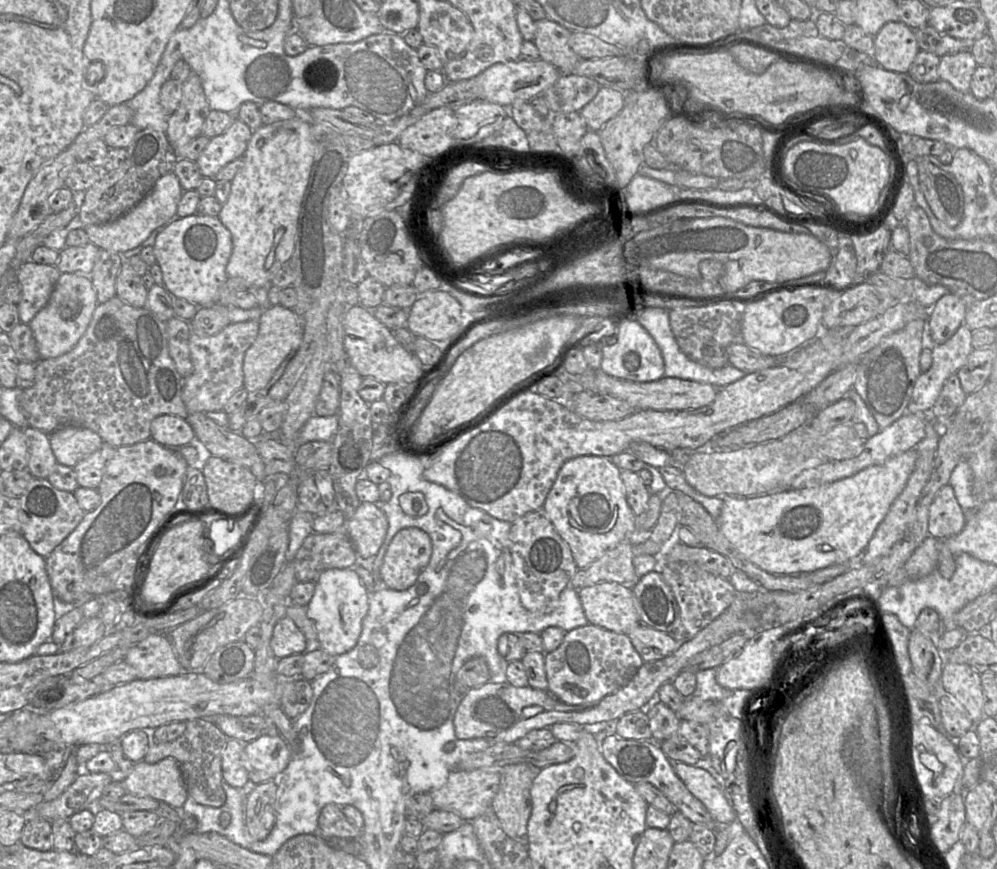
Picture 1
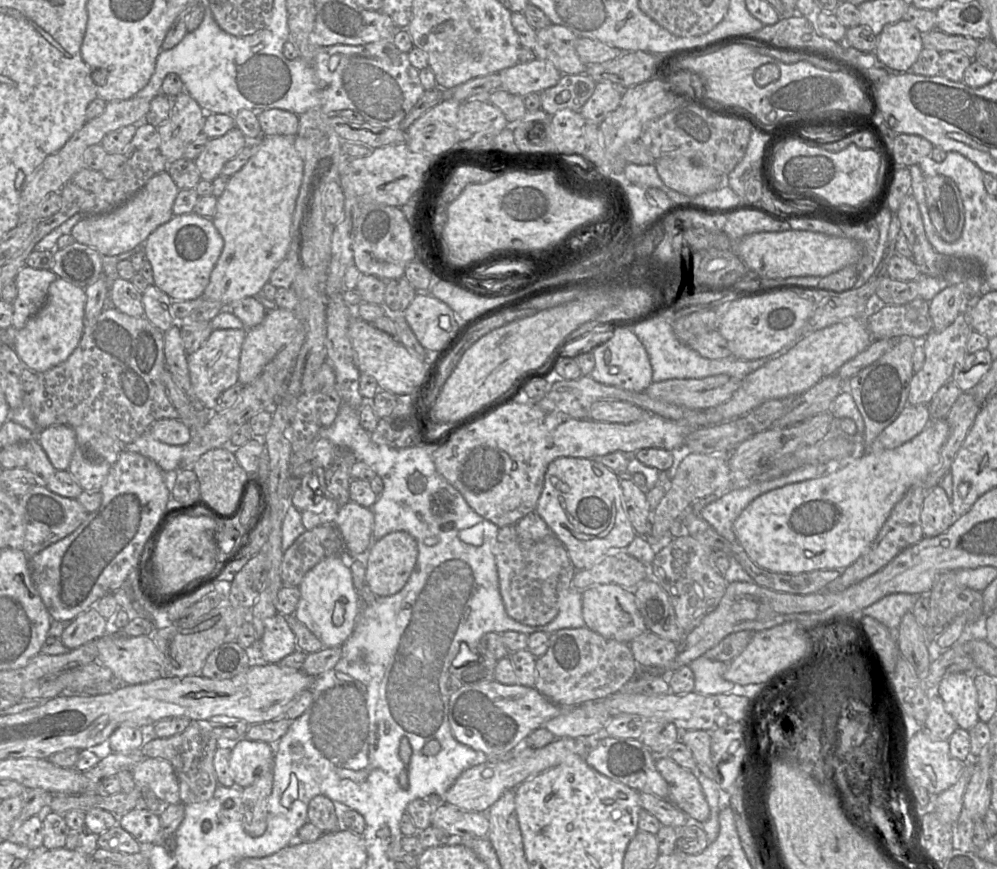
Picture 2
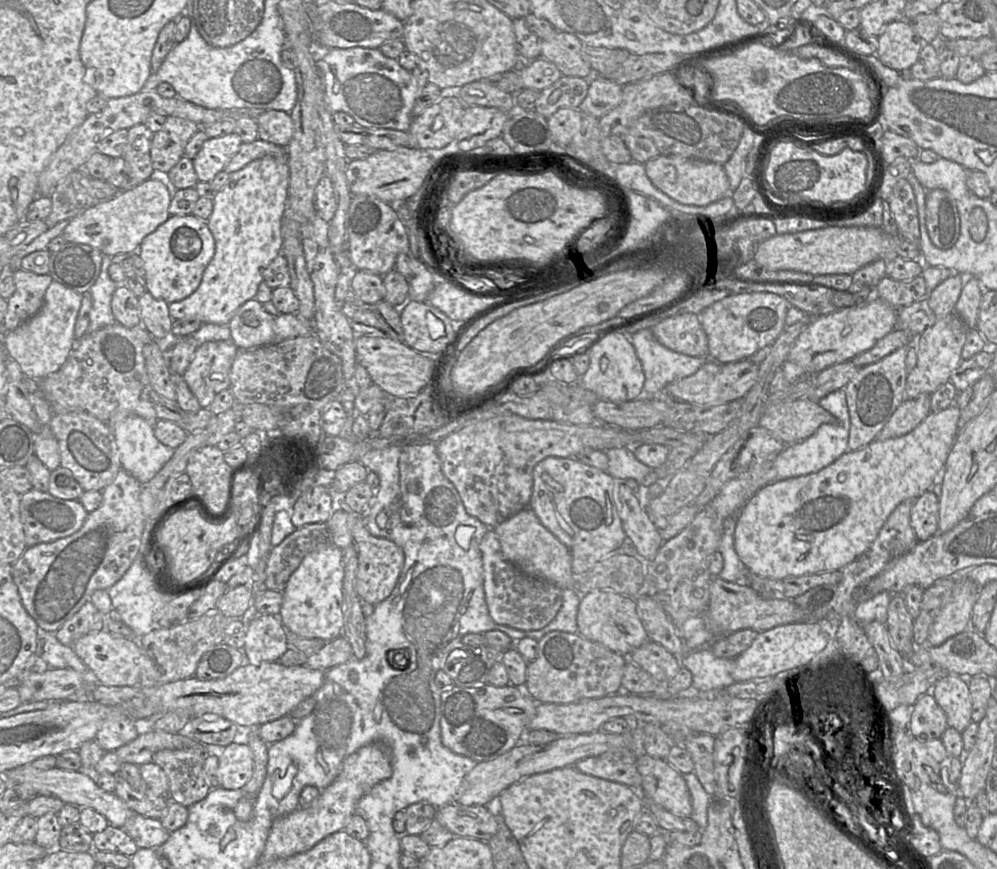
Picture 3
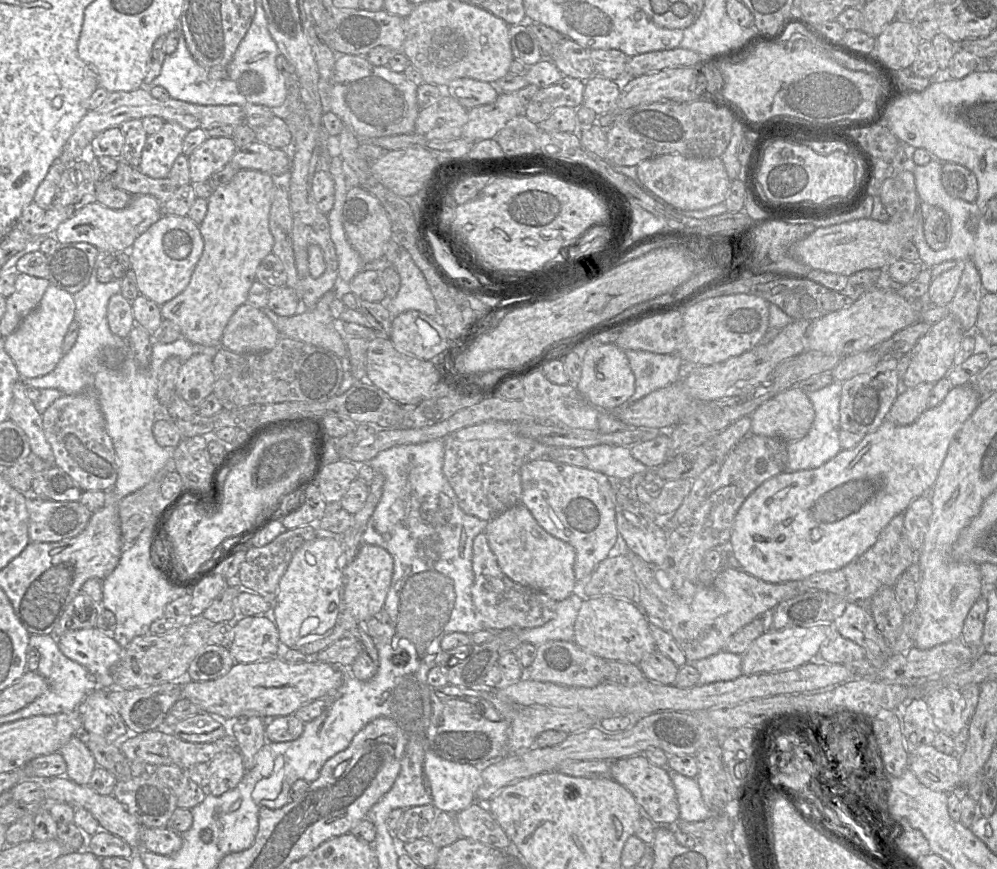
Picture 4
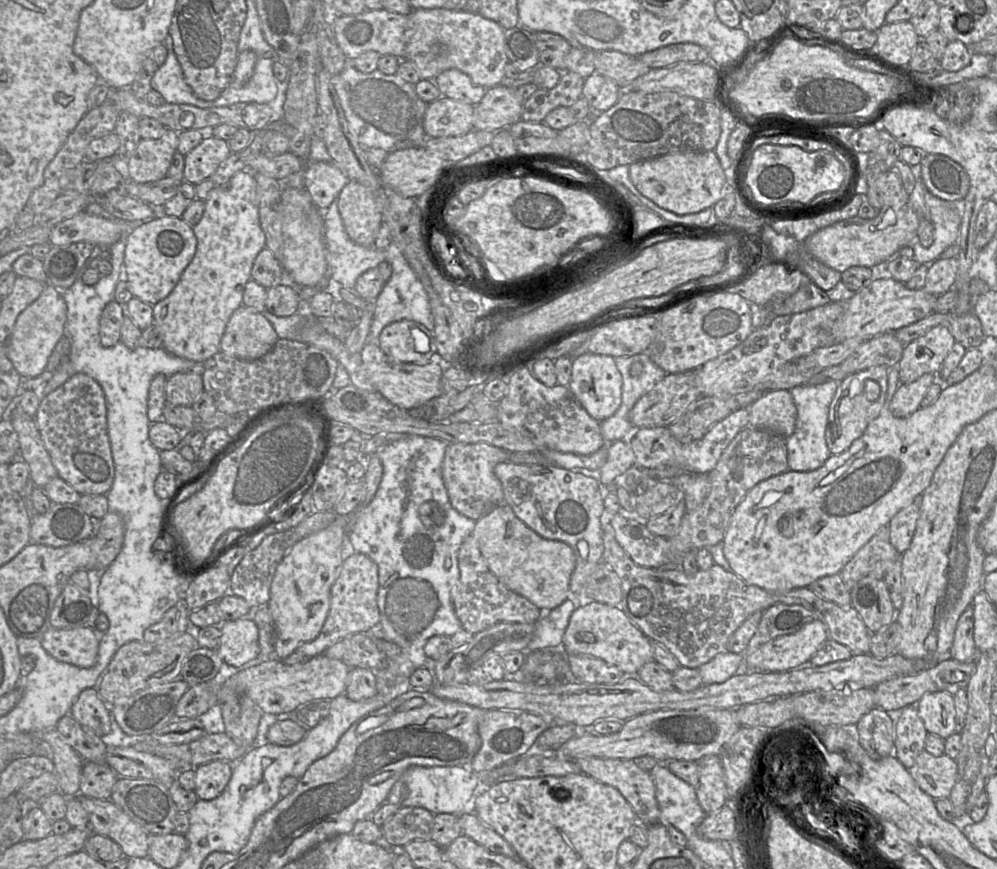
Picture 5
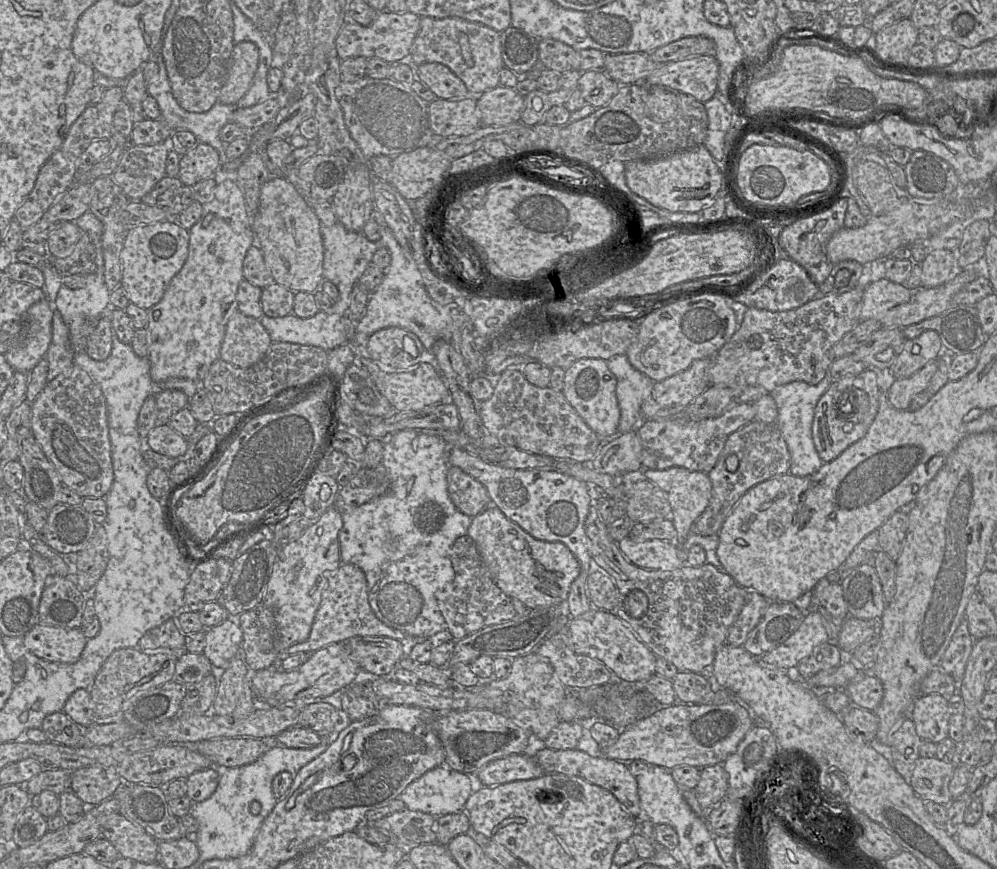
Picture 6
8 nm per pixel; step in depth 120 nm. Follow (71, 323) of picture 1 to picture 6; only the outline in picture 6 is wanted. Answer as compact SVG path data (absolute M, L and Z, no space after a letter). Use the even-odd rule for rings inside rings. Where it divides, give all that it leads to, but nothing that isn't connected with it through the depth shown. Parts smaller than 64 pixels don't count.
M44 298L22 315L19 341L4 354L15 371L29 373L45 358L52 342L54 310L57 310L54 303Z

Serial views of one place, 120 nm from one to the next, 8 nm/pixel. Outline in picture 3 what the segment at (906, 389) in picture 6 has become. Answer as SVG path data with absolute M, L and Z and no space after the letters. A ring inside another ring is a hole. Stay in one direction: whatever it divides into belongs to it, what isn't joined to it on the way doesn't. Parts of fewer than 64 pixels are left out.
M930 394L905 398L897 407L875 440L900 437L916 428L931 412Z

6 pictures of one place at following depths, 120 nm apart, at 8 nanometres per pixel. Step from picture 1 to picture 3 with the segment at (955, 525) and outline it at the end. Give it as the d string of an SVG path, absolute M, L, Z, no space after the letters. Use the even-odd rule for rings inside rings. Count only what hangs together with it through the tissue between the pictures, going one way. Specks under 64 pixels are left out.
M927 490L913 501L910 522L920 542L938 533L939 500L938 495Z

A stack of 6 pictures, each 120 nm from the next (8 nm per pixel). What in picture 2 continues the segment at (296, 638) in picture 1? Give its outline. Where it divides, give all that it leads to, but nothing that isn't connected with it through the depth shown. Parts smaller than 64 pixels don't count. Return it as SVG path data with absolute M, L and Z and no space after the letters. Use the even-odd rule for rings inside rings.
M277 613L267 619L264 633L259 640L259 659L268 664L279 664L281 659L296 649L296 638L285 616Z

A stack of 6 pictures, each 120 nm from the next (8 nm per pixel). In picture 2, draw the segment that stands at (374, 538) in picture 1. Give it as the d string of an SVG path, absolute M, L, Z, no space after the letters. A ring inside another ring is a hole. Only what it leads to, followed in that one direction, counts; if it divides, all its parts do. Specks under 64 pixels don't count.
M349 501L339 508L334 523L344 539L348 561L370 549L374 528L371 508Z

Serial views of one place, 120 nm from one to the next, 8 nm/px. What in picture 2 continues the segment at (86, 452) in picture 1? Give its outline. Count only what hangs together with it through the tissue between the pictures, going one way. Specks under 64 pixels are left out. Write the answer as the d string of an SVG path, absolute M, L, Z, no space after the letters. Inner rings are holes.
M53 425L41 429L37 440L56 470L68 470L76 447L76 434L73 427Z

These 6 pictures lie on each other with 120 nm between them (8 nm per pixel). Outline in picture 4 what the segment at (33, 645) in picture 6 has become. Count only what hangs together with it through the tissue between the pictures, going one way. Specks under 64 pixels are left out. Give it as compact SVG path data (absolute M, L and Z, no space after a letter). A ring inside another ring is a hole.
M98 628L68 631L57 638L61 652L84 666L107 691L114 689L112 667L121 658L122 648Z

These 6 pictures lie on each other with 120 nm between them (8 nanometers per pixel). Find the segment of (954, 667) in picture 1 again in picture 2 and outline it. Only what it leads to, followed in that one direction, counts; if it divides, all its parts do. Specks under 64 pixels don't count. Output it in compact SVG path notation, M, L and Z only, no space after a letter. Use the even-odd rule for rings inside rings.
M956 672L944 677L934 691L957 726L970 730L978 721L974 674Z

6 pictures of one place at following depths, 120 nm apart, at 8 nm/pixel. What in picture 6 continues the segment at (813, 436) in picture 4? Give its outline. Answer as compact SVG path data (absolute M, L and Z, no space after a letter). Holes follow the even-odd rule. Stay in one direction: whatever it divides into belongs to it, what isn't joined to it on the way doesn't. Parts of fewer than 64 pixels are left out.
M827 374L817 385L810 385L803 381L793 381L778 386L770 392L778 410L775 424L782 434L790 453L788 473L793 476L805 477L814 474L823 464L813 442L812 424L816 405L833 381L831 376Z

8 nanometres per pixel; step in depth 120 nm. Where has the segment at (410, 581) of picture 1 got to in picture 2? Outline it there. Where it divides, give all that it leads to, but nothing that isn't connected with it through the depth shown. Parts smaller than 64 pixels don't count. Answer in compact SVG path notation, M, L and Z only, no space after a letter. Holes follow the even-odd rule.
M392 532L374 542L365 565L365 582L377 597L392 596L399 592L409 579L418 557L416 540L407 532Z

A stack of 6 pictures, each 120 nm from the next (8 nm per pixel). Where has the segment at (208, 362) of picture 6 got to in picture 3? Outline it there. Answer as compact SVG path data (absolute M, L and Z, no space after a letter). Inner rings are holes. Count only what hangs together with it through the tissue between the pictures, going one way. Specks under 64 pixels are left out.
M265 156L261 159L257 159L243 167L242 169L229 174L229 179L221 190L215 192L213 195L213 211L211 216L207 220L208 227L215 240L215 254L206 267L201 283L199 287L187 298L173 302L169 304L169 314L172 319L197 319L203 324L212 323L217 325L228 325L231 318L237 312L237 310L248 300L254 299L257 293L258 287L263 280L263 272L269 266L269 264L280 254L282 254L282 219L285 211L285 204L288 197L290 170L286 162L277 161L272 156Z

